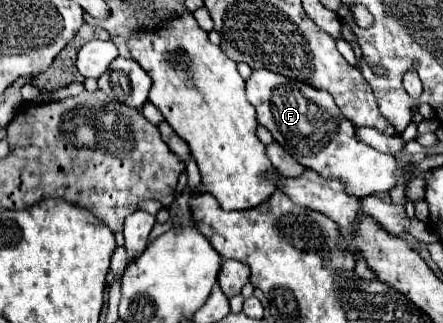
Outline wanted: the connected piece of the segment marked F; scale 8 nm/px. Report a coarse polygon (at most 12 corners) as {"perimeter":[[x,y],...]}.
{"perimeter":[[259,69],[257,121],[359,199],[397,185],[325,89]]}

